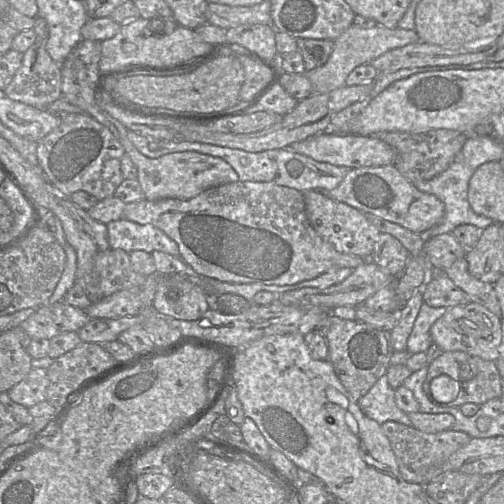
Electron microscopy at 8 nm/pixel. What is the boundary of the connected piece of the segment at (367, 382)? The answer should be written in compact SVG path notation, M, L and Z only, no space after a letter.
M333 315L323 317L316 329L325 338L328 360L345 389L358 402L387 373L394 353L391 331L382 330L358 320L345 320Z

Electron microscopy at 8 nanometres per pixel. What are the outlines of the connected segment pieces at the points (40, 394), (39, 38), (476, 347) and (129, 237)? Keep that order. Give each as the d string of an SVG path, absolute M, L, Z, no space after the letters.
M32 368L21 382L8 390L8 395L14 402L30 408L46 401L48 386L47 369Z
M37 16L34 30L36 40L24 53L21 67L4 89L3 94L12 100L25 103L37 109L48 109L54 101L62 96L61 66L51 58L46 50L49 37L49 28L46 20Z
M469 302L448 308L430 329L432 342L442 352L461 351L483 360L495 362L499 357L499 346L502 340L501 318L483 305Z
M120 219L111 221L106 226L111 249L121 249L127 253L136 250L148 253L161 251L180 257L177 243L153 225Z

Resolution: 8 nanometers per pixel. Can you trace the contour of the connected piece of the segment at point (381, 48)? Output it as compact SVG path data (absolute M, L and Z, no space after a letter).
M352 24L334 40L334 50L328 61L321 67L305 72L312 85L312 95L328 93L345 85L348 75L357 66L370 63L385 52L420 41L415 30L396 27L394 29L376 25L365 29Z

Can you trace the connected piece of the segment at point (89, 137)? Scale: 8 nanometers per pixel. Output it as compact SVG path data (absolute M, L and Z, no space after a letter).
M86 113L62 115L61 124L37 145L37 159L45 178L65 197L84 191L98 200L114 195L124 180L120 161L123 146L111 131Z

